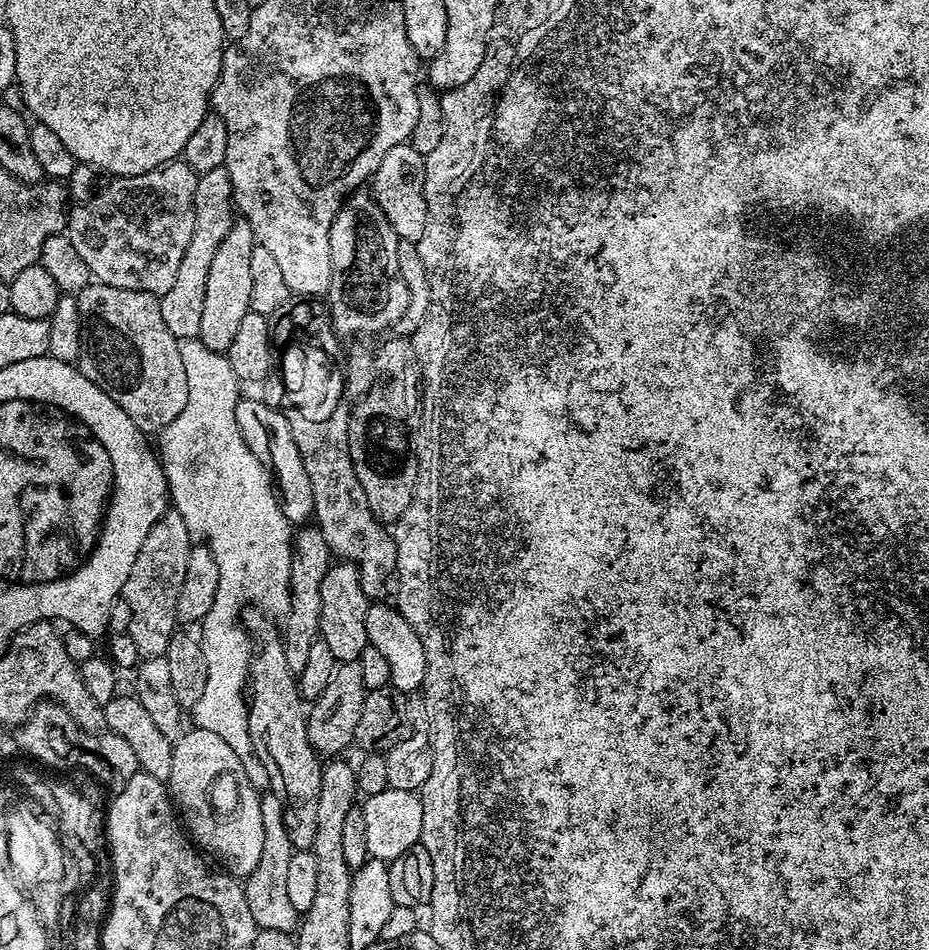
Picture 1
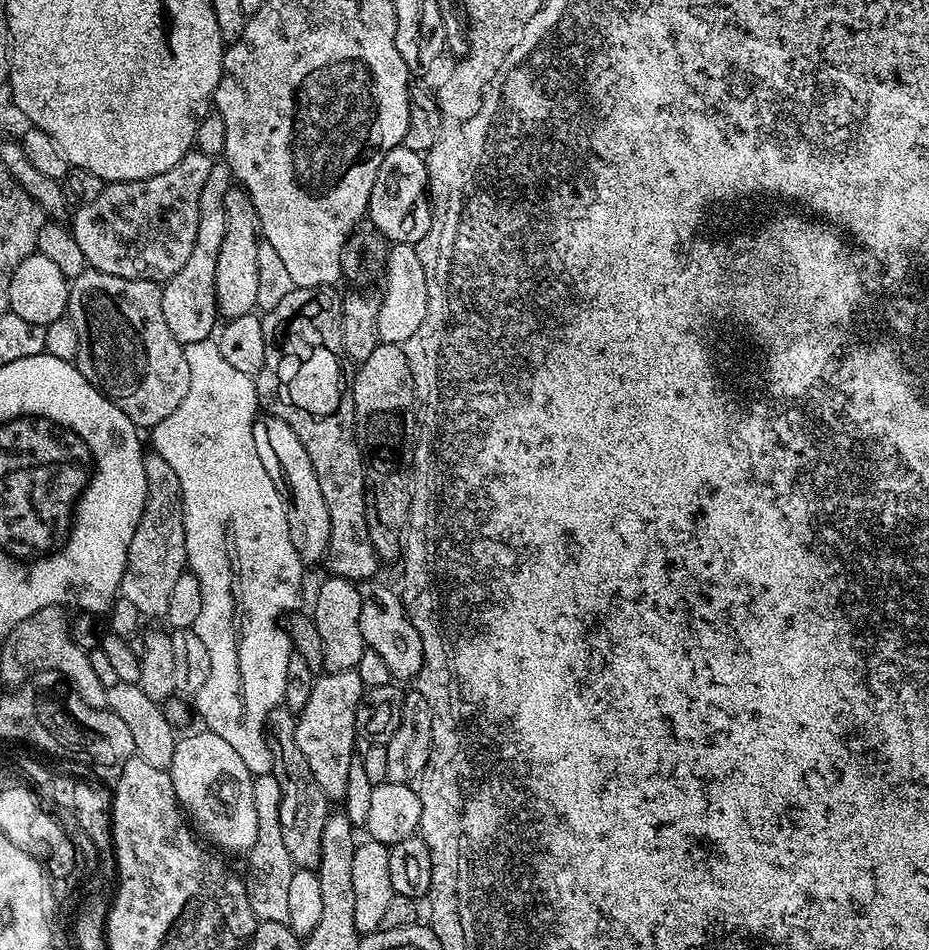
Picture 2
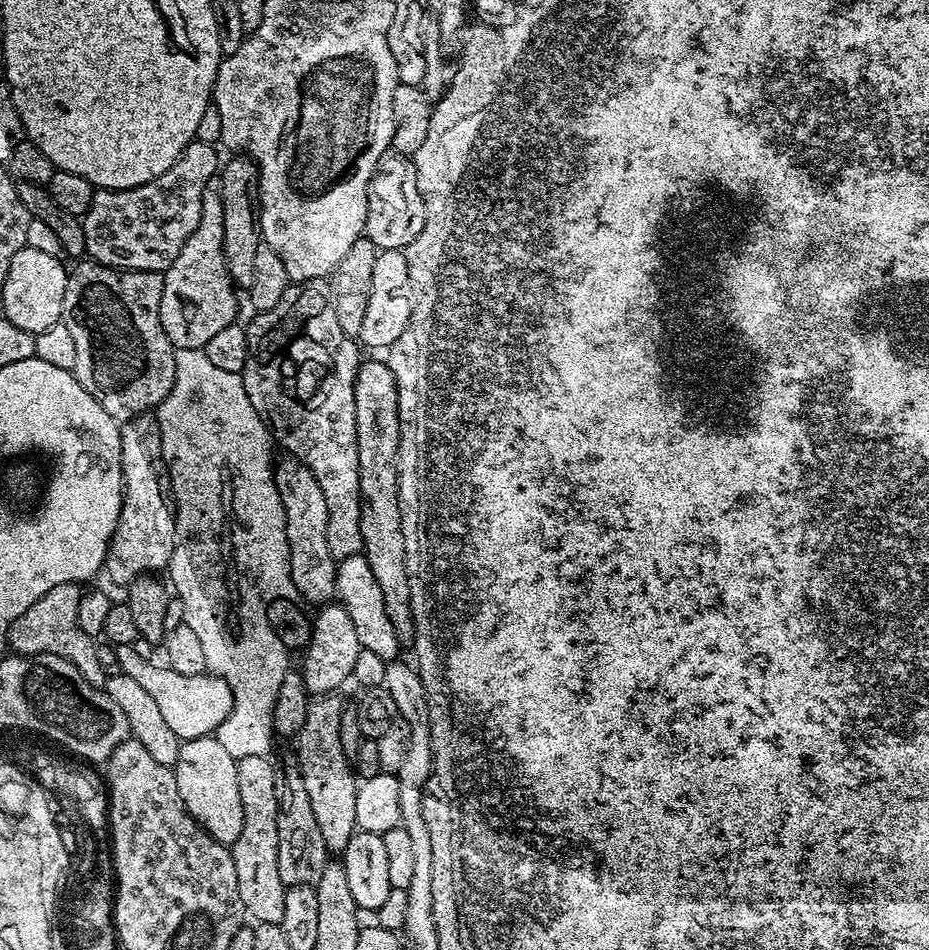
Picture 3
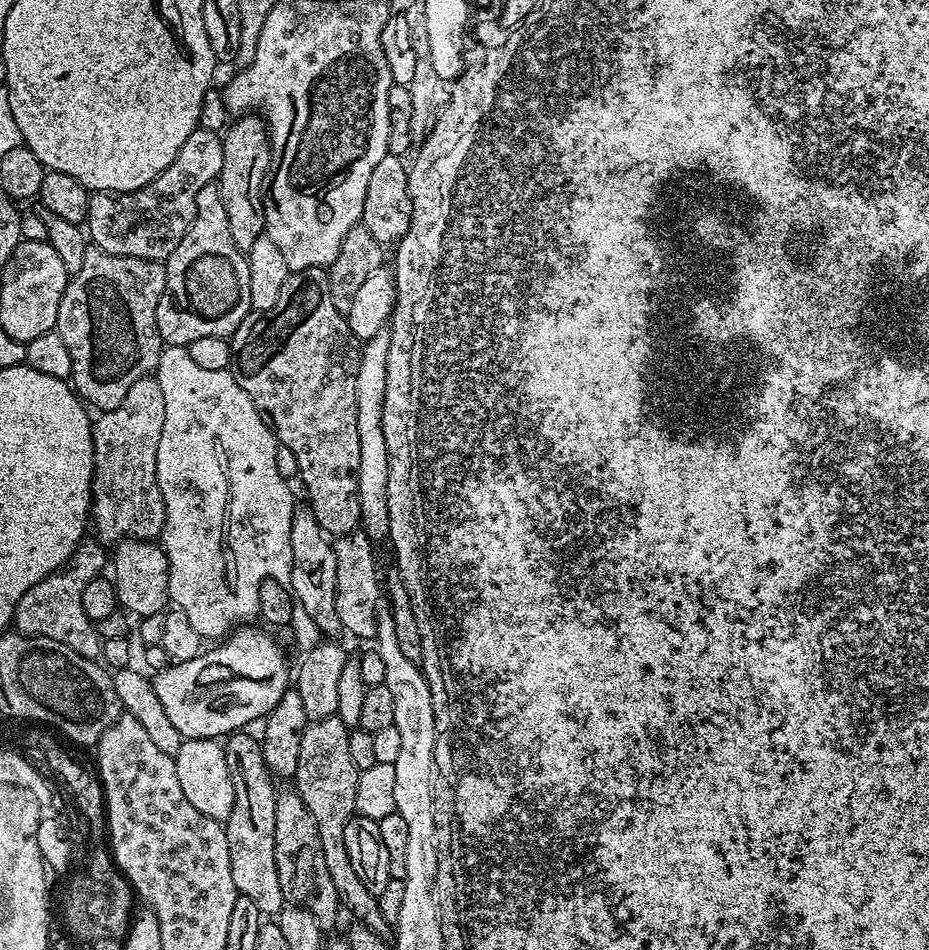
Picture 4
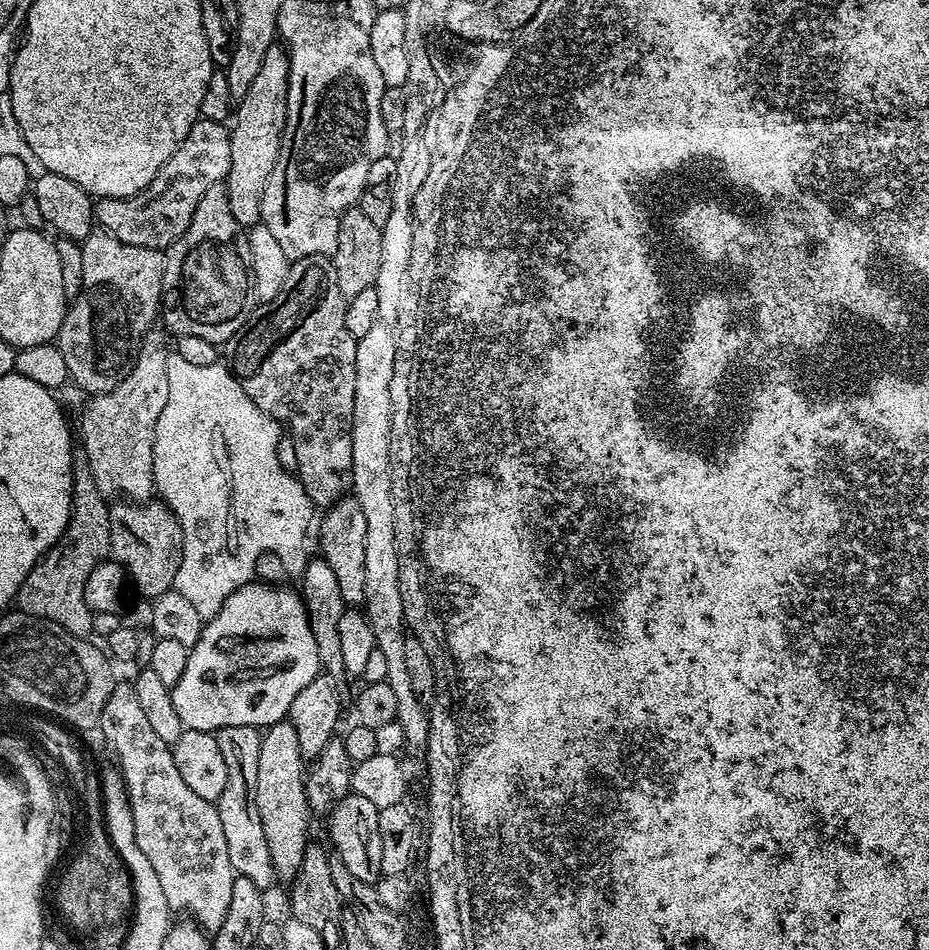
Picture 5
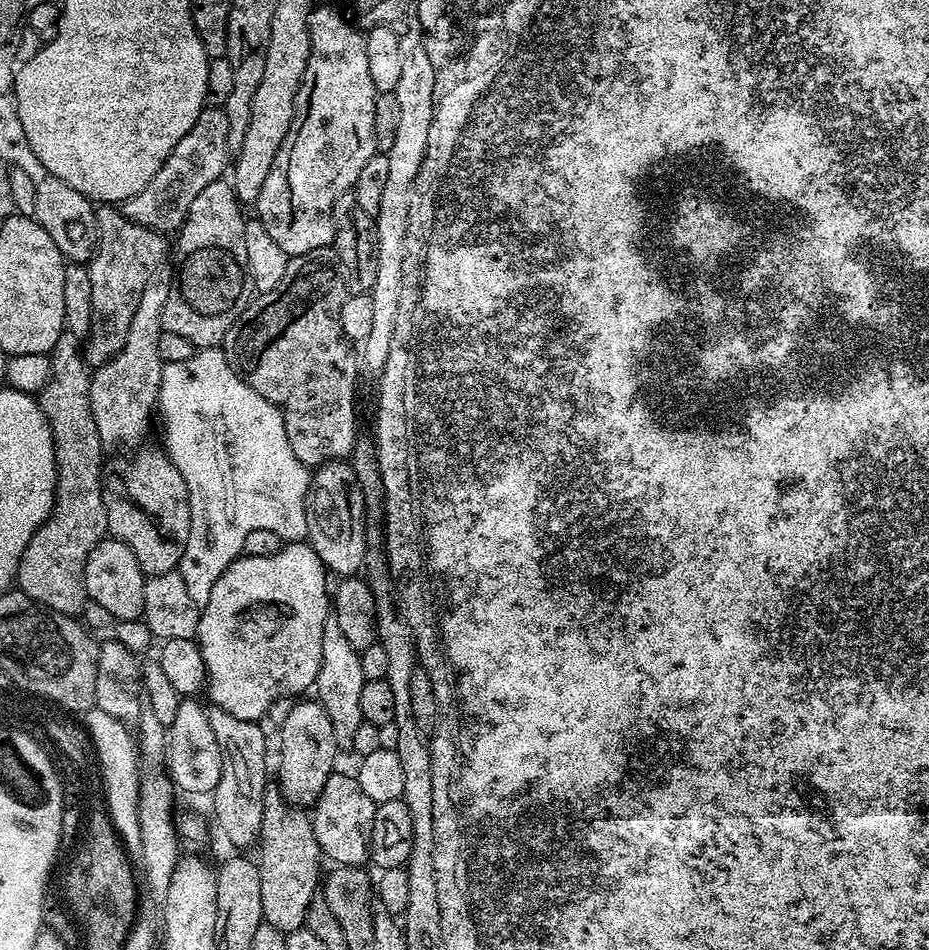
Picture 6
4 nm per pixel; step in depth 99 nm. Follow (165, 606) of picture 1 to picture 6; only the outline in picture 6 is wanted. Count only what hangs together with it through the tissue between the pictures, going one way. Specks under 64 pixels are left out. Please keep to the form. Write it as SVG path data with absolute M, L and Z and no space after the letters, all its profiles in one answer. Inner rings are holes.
M157 271L152 281L146 286L146 290L142 292L138 310L134 312L134 319L130 322L130 330L126 330L126 344L122 346L122 350L118 350L118 354L112 360L99 365L91 373L90 414L94 414L94 426L98 426L98 438L105 449L135 449L141 443L139 440L147 434L148 423L151 422L152 416L154 420L154 413L158 408L162 370L165 365L164 360L160 357L160 336L165 332L162 310L166 310L166 298L170 298L170 290L174 283L173 273L164 271Z

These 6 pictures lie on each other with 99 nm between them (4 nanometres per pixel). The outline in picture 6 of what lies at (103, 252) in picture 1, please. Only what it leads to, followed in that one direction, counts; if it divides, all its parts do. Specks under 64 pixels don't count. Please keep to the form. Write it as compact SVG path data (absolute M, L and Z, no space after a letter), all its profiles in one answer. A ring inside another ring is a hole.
M203 108L198 114L198 122L194 122L194 126L190 126L188 133L182 137L182 142L170 150L170 158L166 158L162 170L158 170L158 174L154 174L154 178L150 178L150 182L138 190L138 194L123 201L124 216L130 218L130 222L155 232L179 233L194 198L198 198L198 194L202 194L210 182L221 179L229 171L229 138L230 122L226 122L223 108Z

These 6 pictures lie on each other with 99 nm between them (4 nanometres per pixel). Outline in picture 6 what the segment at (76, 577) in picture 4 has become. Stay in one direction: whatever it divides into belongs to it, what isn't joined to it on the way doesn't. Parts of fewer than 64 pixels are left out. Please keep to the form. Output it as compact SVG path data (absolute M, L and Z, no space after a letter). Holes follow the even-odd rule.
M65 330L50 353L50 378L46 386L38 394L40 408L50 422L50 430L54 438L56 451L56 504L48 520L38 526L34 538L26 546L22 554L22 562L16 571L15 583L19 591L25 592L35 603L52 605L61 608L63 613L84 611L84 603L88 601L88 591L84 585L86 558L98 542L109 535L106 506L104 505L105 481L100 480L100 452L102 445L98 438L98 426L94 426L94 414L90 414L90 375L89 365L84 359L78 336L75 332Z

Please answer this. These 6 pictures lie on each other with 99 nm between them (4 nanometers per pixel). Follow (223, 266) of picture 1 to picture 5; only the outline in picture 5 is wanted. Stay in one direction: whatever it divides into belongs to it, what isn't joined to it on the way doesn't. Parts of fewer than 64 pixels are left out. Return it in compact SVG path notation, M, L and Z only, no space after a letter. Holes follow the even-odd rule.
M280 42L272 44L270 50L266 50L266 58L262 58L258 78L250 82L246 98L235 105L234 115L230 120L230 170L223 185L228 192L230 214L234 214L236 221L245 226L261 223L262 194L266 190L266 182L270 182L274 162L278 162L278 154L282 150L288 109L288 57L285 45Z

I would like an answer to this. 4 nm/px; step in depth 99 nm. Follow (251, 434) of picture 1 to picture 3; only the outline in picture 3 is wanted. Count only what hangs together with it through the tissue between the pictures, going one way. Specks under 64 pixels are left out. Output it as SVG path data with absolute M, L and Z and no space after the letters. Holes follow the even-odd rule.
M289 454L281 455L281 457L281 460L279 457L275 461L274 475L276 489L286 518L290 574L294 578L296 596L305 605L323 606L336 595L336 565L338 563L330 554L330 546L326 546L328 526L326 498L322 494L322 486L318 486L318 478L314 478L311 470L298 457Z

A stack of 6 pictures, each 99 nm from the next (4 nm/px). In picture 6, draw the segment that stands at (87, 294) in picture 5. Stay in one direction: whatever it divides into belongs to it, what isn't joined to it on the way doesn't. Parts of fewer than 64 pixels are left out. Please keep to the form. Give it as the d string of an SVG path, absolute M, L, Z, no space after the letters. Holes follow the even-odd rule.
M100 206L96 208L96 247L98 250L87 263L92 313L86 333L88 341L82 344L84 359L92 366L112 360L126 344L126 330L130 330L142 292L163 265L160 263L167 256L169 259L170 240L163 232L130 222L119 207Z

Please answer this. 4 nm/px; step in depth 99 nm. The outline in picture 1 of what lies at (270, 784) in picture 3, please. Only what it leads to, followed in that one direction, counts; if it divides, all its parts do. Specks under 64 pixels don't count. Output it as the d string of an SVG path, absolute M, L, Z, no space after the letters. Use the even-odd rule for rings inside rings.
M268 790L260 797L260 809L262 810L262 858L258 858L258 866L254 866L254 870L243 881L246 906L250 906L250 914L254 914L257 929L265 928L292 934L297 931L302 914L294 910L286 887L288 867L294 849L290 842L290 834L286 834L284 801L275 791Z

